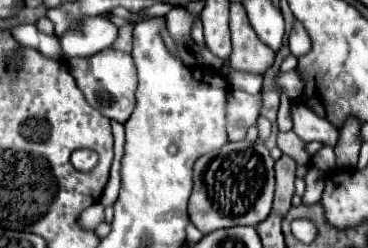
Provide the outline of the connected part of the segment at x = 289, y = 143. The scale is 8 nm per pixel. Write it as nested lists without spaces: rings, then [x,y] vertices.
[[[280,132],[278,134],[278,146],[284,154],[292,156],[298,164],[310,162],[310,156],[304,152],[304,142],[300,142],[294,132]]]

